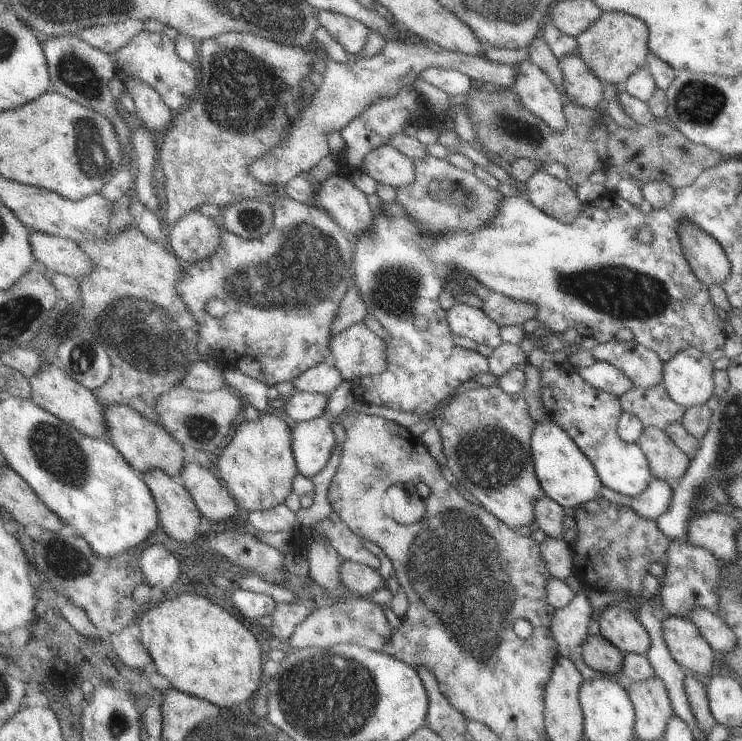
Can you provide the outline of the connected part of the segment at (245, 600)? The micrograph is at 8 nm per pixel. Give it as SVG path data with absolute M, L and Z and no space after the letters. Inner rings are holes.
M235 587L232 602L240 614L248 621L257 621L266 615L273 615L277 604L268 594L256 594Z

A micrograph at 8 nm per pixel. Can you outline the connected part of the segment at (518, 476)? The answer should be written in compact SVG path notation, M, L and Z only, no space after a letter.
M480 385L476 390L462 392L443 410L439 434L449 469L459 484L462 484L480 505L513 529L522 526L534 527L534 504L546 496L536 478L530 442L536 425L537 422L532 420L528 404L522 394L506 394L499 386Z

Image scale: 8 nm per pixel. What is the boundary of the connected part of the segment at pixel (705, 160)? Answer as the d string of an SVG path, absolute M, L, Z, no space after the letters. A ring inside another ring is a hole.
M656 89L646 104L657 122L646 126L638 125L635 129L619 126L614 134L609 134L607 154L610 166L616 166L619 171L626 170L639 184L662 181L670 184L673 189L679 189L690 186L704 170L714 168L724 161L719 152L692 142L666 120L668 103L665 90Z

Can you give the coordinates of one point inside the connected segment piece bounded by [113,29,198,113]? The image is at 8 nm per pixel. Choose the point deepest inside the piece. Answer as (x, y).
(150, 56)

